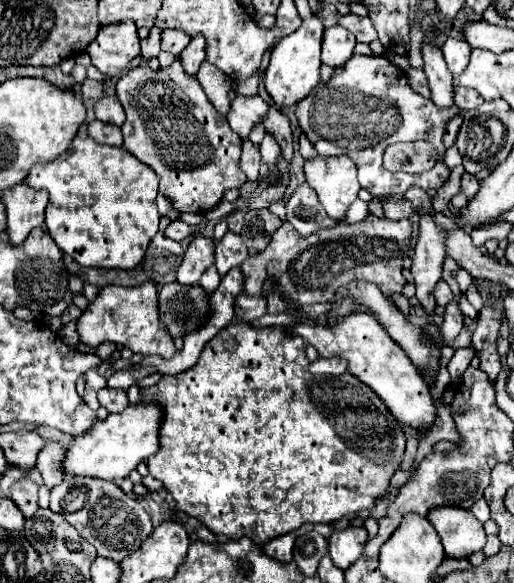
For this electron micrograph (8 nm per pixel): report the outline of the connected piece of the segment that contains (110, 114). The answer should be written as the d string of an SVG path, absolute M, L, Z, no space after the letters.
M103 96L101 100L97 100L95 104L95 116L101 120L101 122L107 122L107 124L113 124L113 126L121 126L125 122L125 112L123 112L123 106L121 102L111 96Z

